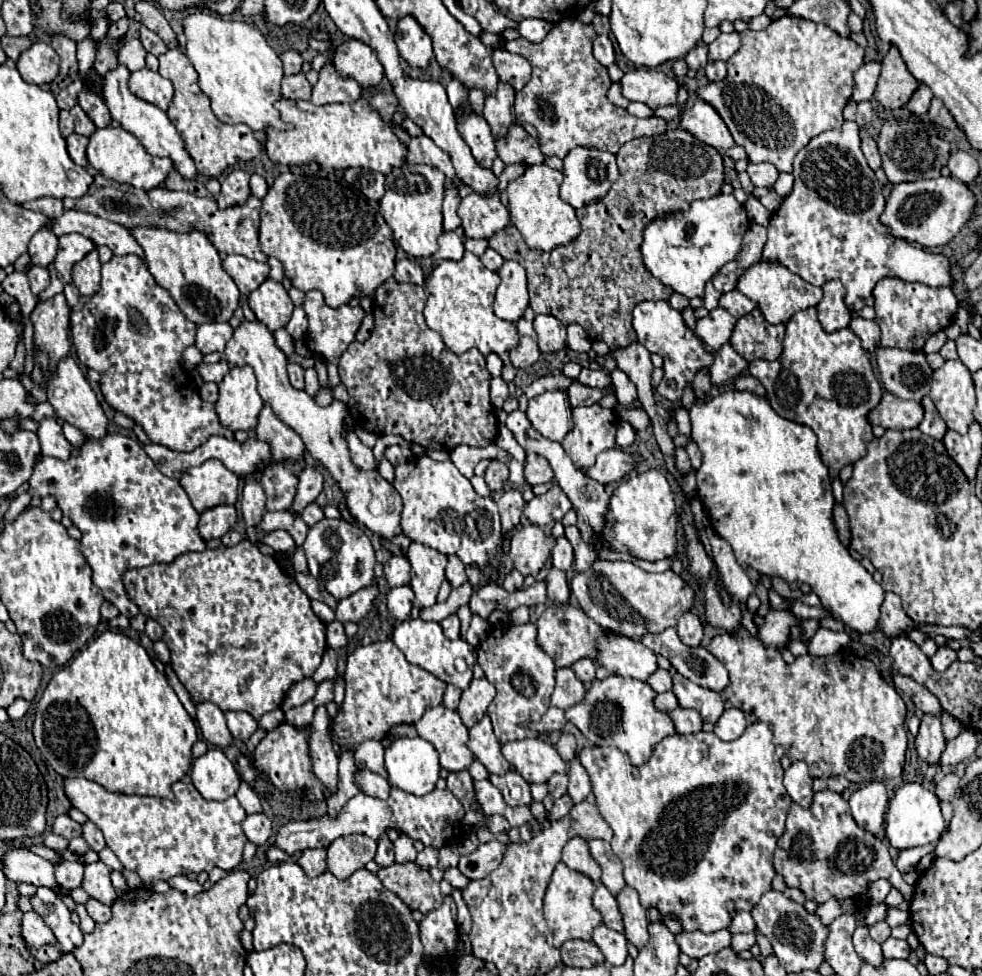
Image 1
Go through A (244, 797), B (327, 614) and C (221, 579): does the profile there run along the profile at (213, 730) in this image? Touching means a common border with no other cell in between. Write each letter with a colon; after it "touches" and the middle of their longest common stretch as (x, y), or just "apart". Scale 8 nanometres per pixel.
A: apart
B: apart
C: touches (212, 702)

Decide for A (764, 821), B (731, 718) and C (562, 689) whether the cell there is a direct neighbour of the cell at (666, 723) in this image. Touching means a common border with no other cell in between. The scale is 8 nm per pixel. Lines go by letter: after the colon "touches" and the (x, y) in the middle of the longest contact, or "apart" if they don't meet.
A: touches (628, 755)
B: apart
C: touches (579, 700)

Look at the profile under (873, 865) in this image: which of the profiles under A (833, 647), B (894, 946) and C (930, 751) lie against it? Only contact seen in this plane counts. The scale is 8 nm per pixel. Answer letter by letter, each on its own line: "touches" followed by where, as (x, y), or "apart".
A: apart
B: apart
C: apart

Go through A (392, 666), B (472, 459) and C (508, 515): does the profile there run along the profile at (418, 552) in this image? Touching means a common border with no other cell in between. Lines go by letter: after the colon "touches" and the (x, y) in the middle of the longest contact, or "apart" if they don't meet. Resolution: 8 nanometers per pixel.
A: apart
B: apart
C: apart

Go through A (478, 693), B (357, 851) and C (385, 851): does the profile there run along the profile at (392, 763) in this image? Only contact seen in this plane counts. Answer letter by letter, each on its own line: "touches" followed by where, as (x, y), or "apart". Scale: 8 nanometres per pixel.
A: apart
B: apart
C: apart

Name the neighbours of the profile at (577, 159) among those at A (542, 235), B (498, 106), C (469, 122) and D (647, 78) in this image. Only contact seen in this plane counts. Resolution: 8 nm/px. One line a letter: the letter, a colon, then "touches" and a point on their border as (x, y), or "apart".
A: touches (560, 195)
B: apart
C: apart
D: apart

